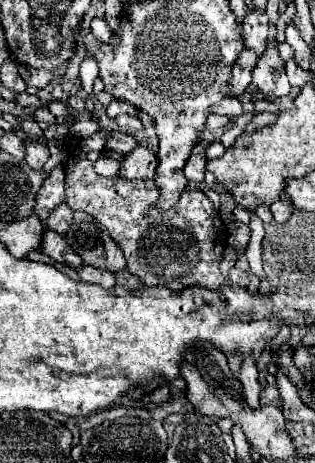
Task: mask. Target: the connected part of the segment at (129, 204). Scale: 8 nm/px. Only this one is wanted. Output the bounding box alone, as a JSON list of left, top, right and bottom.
[64,136,228,292]

